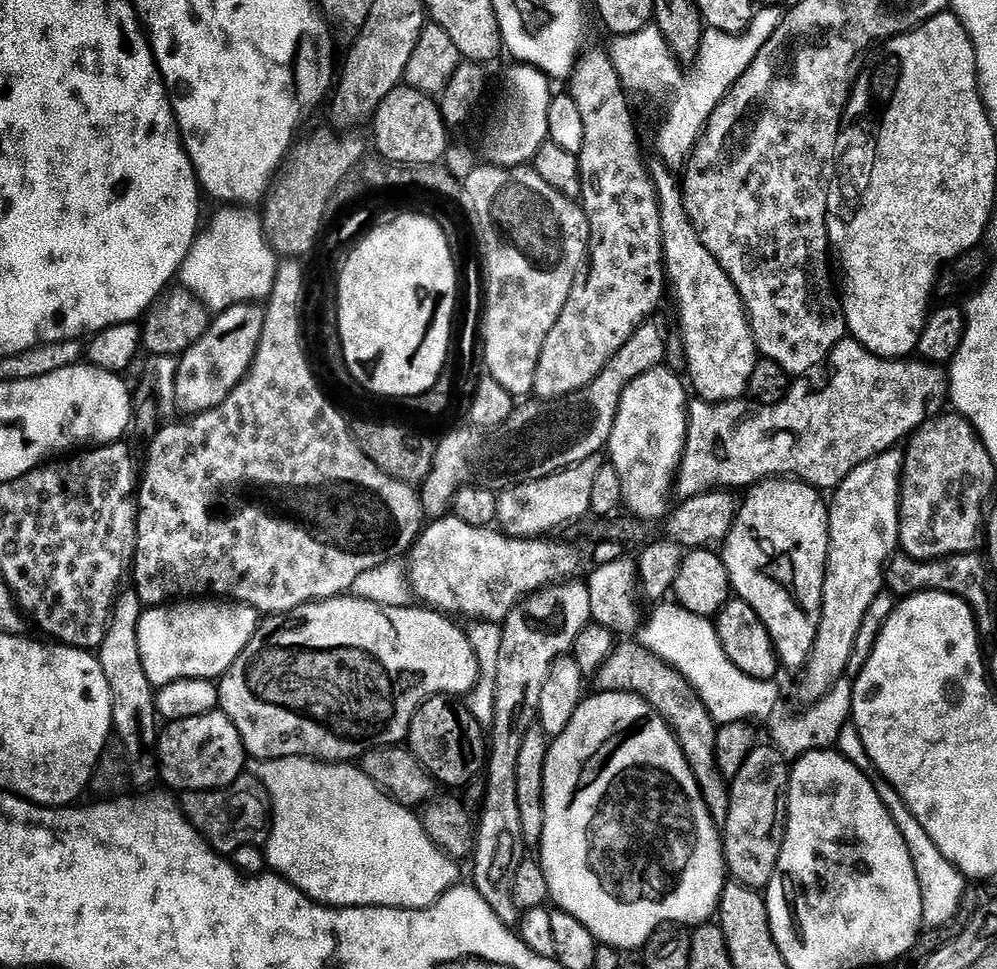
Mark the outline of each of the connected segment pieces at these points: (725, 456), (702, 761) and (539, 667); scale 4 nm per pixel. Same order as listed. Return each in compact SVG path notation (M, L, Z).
M845 338L835 344L822 364L795 377L784 400L775 404L747 404L744 398L721 404L693 399L688 406L688 437L675 491L687 498L709 490L747 490L769 478L795 478L813 488L835 490L860 463L893 449L899 440L907 441L933 410L943 409L940 407L950 396L950 376L941 368L939 363L929 364L923 358L890 360L876 356L856 340Z
M639 641L620 643L610 652L606 661L600 666L597 671L598 678L597 687L601 691L609 692L634 692L643 697L649 705L651 705L661 717L669 724L669 727L674 732L676 740L680 744L680 749L683 756L687 760L687 764L691 768L691 772L698 782L700 793L703 800L707 804L707 808L712 814L712 820L718 826L722 826L729 816L729 783L720 773L717 766L717 723L713 719L709 711L706 710L705 704L700 696L692 688L692 684L685 678L676 668L671 667L664 660L658 658L653 652Z
M578 578L549 587L545 594L548 602L529 603L529 616L534 620L546 620L552 623L546 632L536 627L535 622L528 618L528 614L523 608L517 608L503 621L500 631L501 653L498 654L497 686L494 688L494 714L490 725L490 749L487 751L486 774L488 772L488 797L482 806L480 825L478 831L483 834L486 840L494 842L492 846L500 852L504 852L506 862L518 862L515 848L521 847L524 835L522 834L522 822L520 815L515 812L516 802L513 797L516 795L516 779L518 778L518 753L522 750L522 738L537 723L537 712L539 710L539 696L542 694L543 684L551 672L551 666L560 656L571 653L574 642L578 634L592 621L592 609L590 605L590 592L585 581L578 581Z

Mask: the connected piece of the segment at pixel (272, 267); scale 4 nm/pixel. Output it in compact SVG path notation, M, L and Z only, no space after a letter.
M224 206L216 213L212 221L201 227L192 249L186 254L184 265L180 267L178 280L187 291L192 292L208 307L209 313L219 314L235 304L245 302L264 302L272 295L272 287L276 285L276 270L278 267L277 253L272 251L272 245L264 234L264 221L256 216L248 206Z

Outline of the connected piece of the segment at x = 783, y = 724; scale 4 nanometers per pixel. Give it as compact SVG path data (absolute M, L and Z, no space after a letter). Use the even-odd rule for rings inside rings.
M848 676L840 677L827 695L817 701L808 712L792 715L787 701L781 700L774 707L766 721L770 734L769 741L782 754L784 760L795 763L806 753L825 751L839 743L841 731L847 727L851 719L853 704L853 679Z

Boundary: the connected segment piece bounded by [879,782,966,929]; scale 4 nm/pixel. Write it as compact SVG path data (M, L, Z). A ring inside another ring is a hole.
M881 783L879 789L882 802L890 810L902 838L906 838L906 846L912 855L914 870L918 874L918 886L922 890L922 914L925 925L929 929L940 928L943 924L951 925L962 902L966 889L966 877L958 871L955 864L951 864L945 858L942 850L938 850L938 846L934 846L934 838L926 834L922 822L914 818L914 814L906 806L904 799L893 790L891 784Z

